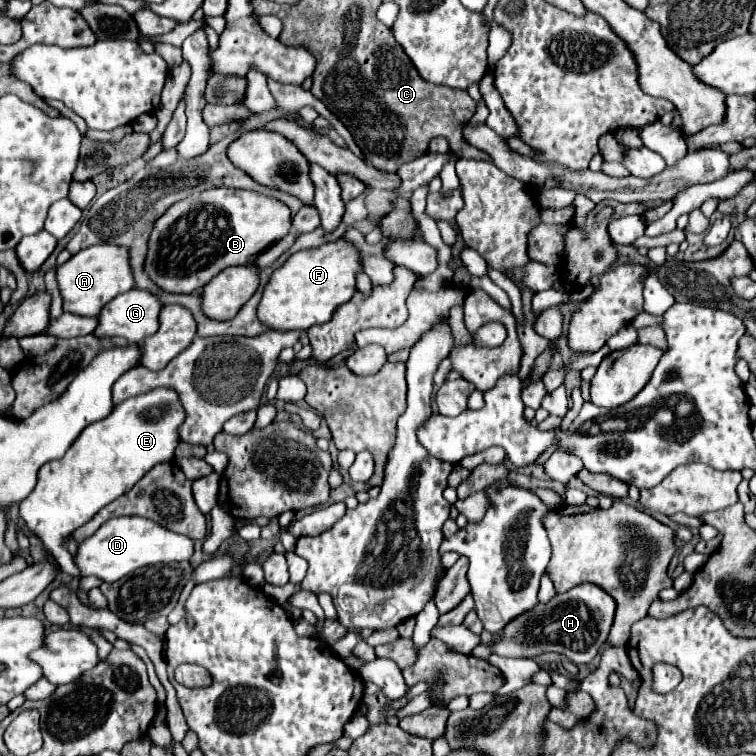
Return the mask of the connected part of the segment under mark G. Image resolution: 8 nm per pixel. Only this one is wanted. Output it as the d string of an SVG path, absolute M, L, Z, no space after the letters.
M130 289L128 293L112 299L98 315L96 337L124 337L130 345L140 343L144 337L156 333L160 301L148 293Z

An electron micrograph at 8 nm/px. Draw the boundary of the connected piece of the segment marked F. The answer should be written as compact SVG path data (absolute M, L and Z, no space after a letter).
M342 239L296 251L282 267L272 273L268 285L264 287L262 301L256 311L258 319L262 321L262 325L276 331L308 329L308 325L298 323L326 323L330 321L336 307L346 303L354 295L358 271L362 271L358 251Z

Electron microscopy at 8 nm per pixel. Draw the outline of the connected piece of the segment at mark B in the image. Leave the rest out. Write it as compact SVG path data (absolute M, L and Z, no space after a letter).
M208 189L174 203L154 223L148 239L146 275L168 293L200 293L226 267L250 265L258 253L290 231L290 209L280 201L238 189Z

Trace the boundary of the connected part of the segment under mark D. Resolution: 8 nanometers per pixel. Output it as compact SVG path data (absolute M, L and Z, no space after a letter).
M114 517L108 519L92 537L80 543L78 553L74 555L74 563L80 569L82 577L98 577L104 583L114 583L124 575L148 567L154 563L170 563L170 561L186 561L194 551L194 541L156 525L144 517Z

